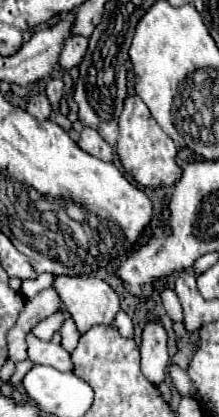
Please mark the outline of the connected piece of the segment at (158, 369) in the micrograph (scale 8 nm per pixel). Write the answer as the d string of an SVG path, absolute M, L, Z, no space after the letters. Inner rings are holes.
M156 318L150 320L148 326L144 328L140 354L142 354L142 374L154 386L158 386L166 378L170 356L166 350L166 330Z

